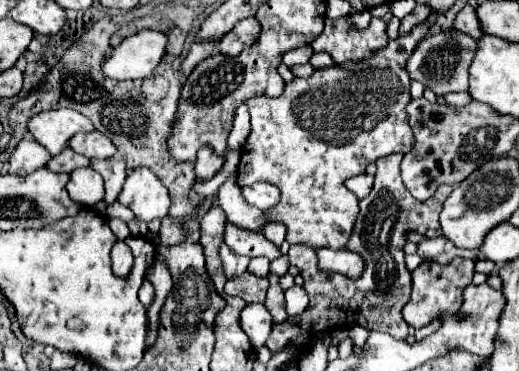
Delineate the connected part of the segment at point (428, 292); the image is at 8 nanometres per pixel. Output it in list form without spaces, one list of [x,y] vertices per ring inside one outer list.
[[[454,259],[450,265],[438,265],[436,261],[422,261],[412,271],[412,293],[408,303],[402,307],[402,317],[414,329],[428,325],[440,313],[456,313],[462,305],[462,291],[470,285],[474,275],[474,261]]]

